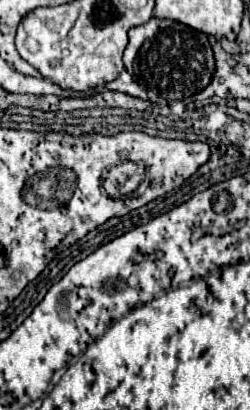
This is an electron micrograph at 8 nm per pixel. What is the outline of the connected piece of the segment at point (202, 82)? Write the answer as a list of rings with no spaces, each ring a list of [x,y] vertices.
[[[156,19],[132,27],[128,31],[128,47],[124,49],[124,67],[136,83],[158,93],[166,101],[192,97],[206,89],[214,77],[214,55],[208,35],[194,31],[182,23]]]

